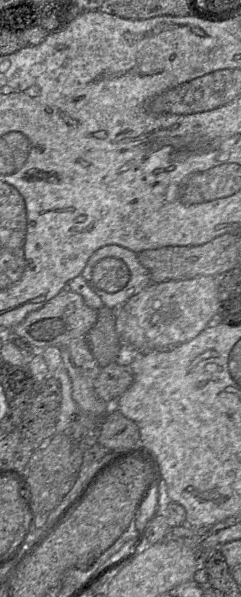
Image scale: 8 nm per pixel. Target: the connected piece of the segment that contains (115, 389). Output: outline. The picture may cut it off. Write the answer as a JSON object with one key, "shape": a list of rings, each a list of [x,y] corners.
{"shape":[[[113,362],[101,368],[94,382],[94,390],[99,399],[114,404],[132,382],[133,375],[129,366]]]}

